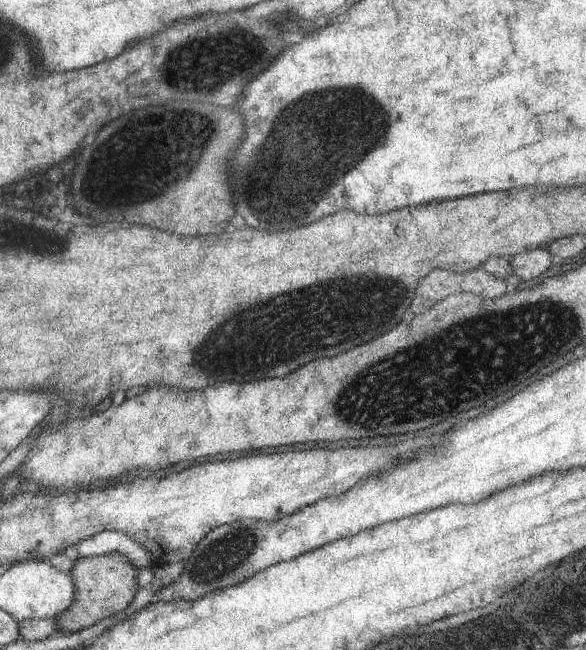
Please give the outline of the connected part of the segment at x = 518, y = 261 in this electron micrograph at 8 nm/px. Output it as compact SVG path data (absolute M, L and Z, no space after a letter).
M545 247L534 249L532 252L524 252L524 254L518 254L518 256L511 258L513 274L516 274L523 282L539 281L548 268L552 266L554 259Z

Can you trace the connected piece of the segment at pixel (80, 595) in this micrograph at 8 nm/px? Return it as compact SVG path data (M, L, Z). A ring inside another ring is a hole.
M112 552L112 554L80 557L72 567L70 576L74 580L76 586L76 596L74 604L62 612L60 616L56 616L56 624L58 631L64 634L74 634L82 629L91 627L104 618L115 616L125 610L134 600L136 592L138 592L138 571L126 556Z

